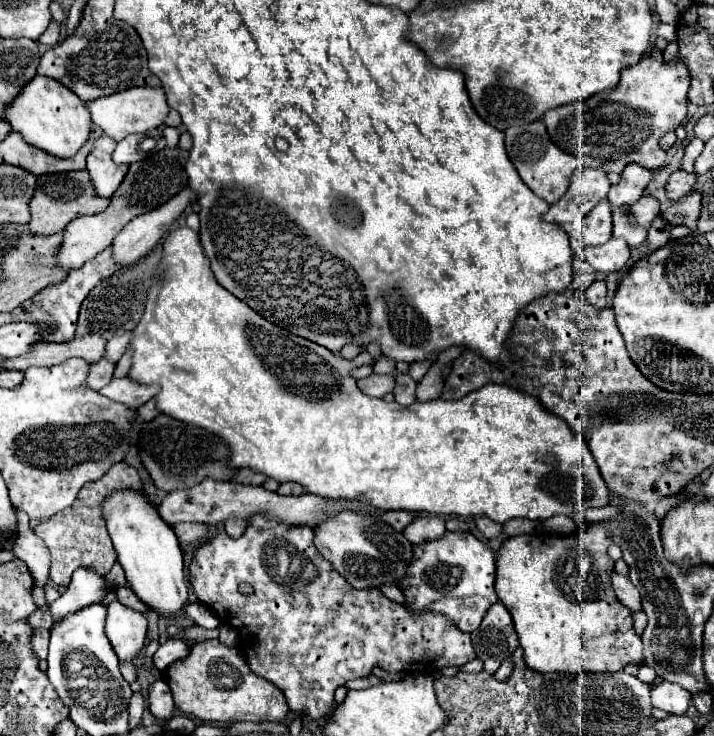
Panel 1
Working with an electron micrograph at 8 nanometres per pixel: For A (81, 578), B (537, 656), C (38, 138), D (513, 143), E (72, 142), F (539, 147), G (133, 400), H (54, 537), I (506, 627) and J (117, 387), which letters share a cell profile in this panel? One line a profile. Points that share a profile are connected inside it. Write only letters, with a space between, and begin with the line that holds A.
A
B
C E
D F
G J
H
I

